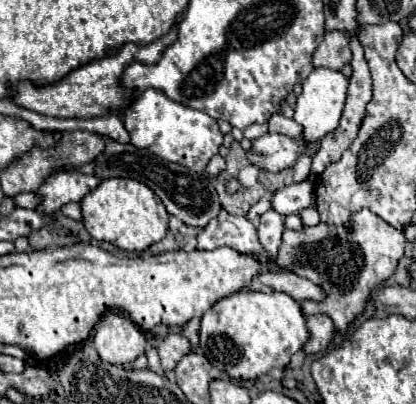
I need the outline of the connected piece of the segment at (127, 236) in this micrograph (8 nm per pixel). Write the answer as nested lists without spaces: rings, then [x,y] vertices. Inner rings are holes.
[[[133,178],[101,180],[99,186],[81,200],[81,214],[91,238],[111,242],[127,252],[143,252],[151,244],[163,240],[167,234],[169,214],[165,206],[153,194],[153,190]]]

